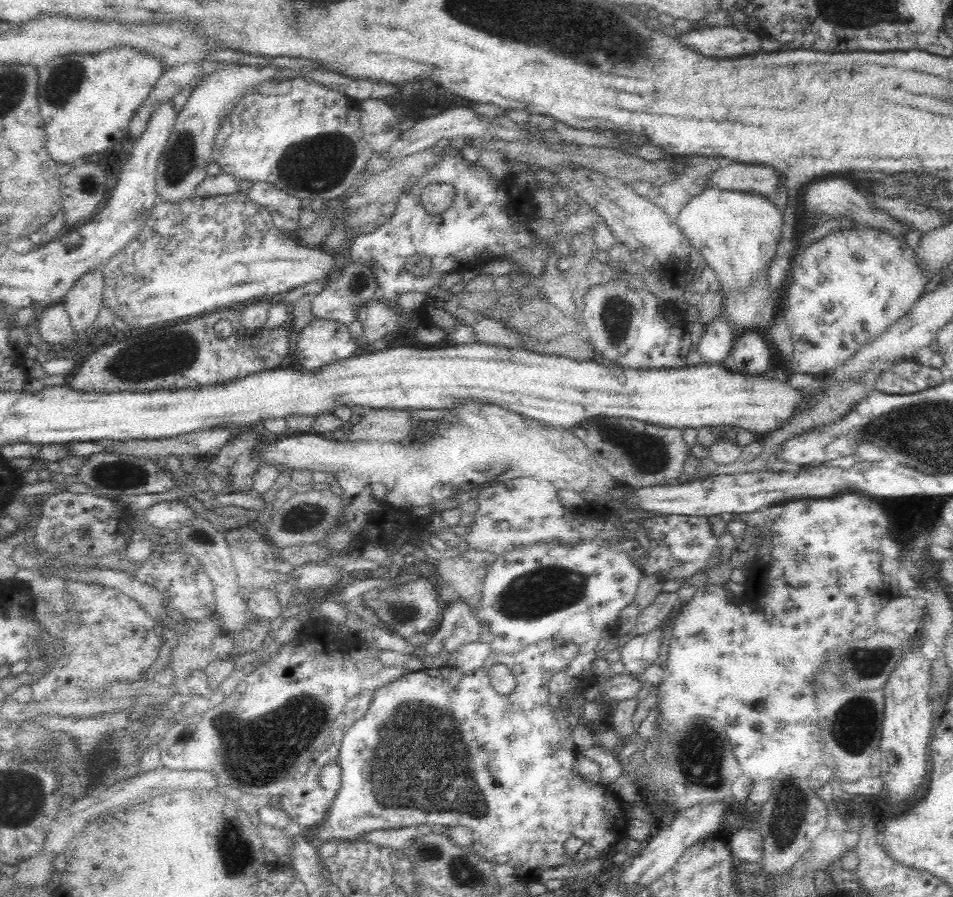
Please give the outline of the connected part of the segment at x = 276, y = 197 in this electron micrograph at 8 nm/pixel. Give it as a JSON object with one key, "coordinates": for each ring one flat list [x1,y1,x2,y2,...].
{"coordinates":[[255,182,244,187,245,193,252,202,268,208,271,214,304,214,302,212,302,201,298,197,286,194,268,182]]}

